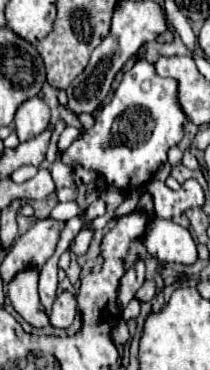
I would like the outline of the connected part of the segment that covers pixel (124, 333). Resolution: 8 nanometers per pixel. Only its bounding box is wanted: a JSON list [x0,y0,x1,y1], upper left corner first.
[112,320,130,346]

